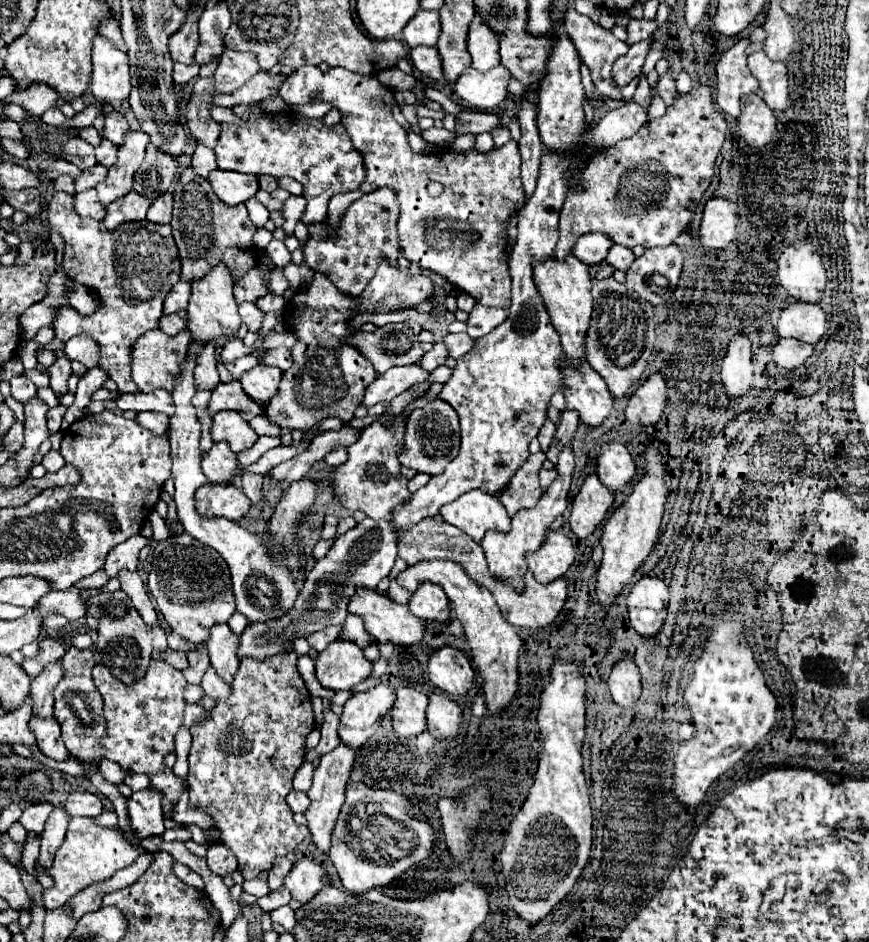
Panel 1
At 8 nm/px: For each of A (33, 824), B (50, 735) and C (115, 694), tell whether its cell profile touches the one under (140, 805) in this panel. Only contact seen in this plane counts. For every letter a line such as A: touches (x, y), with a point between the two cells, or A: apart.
A: apart
B: apart
C: touches (162, 799)

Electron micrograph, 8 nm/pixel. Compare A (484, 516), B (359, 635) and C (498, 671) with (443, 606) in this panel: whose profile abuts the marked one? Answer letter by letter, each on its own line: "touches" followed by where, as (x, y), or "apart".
A: apart
B: apart
C: touches (441, 587)

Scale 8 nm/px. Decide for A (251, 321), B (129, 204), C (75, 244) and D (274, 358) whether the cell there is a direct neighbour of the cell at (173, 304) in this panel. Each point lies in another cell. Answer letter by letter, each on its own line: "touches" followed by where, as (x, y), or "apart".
A: apart
B: apart
C: touches (166, 295)
D: apart

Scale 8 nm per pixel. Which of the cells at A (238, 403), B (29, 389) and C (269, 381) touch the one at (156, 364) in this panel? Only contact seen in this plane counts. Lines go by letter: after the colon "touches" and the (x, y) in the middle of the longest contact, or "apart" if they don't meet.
A: apart
B: apart
C: apart

